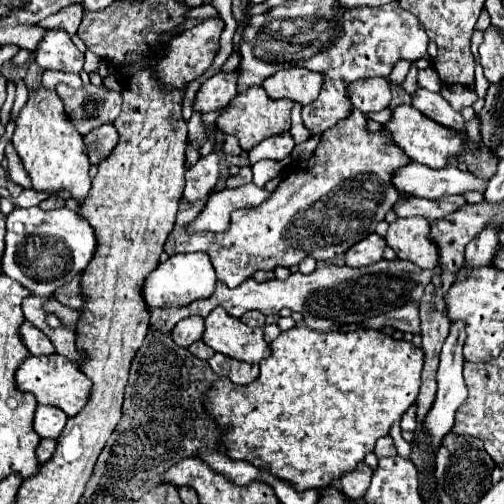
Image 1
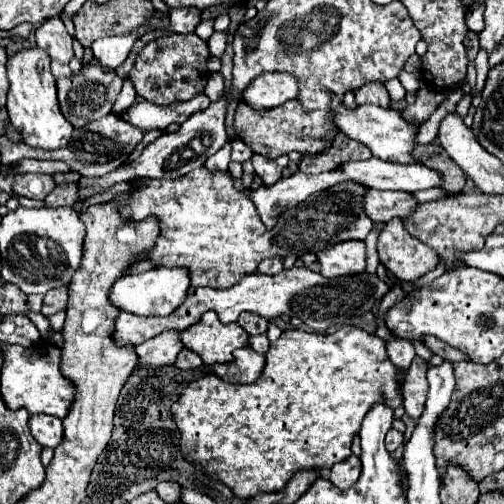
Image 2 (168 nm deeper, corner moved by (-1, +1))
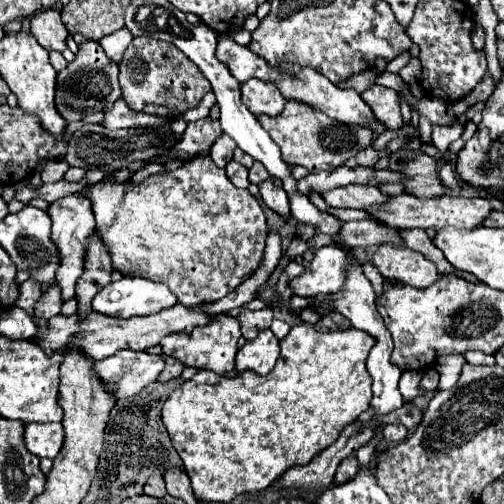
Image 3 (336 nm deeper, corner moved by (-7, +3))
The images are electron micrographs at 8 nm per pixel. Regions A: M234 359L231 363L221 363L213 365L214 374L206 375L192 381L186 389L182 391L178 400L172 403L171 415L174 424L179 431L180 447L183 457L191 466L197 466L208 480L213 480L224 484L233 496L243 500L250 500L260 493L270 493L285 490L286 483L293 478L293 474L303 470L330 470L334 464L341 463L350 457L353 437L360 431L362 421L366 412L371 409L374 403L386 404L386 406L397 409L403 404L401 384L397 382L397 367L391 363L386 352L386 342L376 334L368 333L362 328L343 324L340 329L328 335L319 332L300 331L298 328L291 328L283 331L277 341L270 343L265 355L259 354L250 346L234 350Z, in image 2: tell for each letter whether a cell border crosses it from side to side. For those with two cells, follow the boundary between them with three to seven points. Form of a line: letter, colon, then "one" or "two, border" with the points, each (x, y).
A: two, border (265, 355), (263, 368), (252, 382), (225, 382), (217, 374), (214, 374)

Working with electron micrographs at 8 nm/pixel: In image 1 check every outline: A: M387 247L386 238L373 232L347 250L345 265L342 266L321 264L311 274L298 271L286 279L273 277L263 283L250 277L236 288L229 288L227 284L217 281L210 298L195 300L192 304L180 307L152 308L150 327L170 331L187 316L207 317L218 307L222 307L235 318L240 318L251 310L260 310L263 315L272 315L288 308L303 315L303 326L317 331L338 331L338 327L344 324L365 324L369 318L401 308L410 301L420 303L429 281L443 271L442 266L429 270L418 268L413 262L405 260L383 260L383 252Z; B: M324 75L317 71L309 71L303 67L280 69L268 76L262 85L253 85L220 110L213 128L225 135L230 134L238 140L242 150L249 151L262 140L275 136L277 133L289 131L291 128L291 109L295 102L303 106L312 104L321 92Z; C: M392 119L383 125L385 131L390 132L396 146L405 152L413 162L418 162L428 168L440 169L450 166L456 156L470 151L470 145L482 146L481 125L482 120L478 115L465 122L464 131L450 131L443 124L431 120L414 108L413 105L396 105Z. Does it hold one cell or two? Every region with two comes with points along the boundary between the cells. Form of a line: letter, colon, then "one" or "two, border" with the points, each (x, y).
A: two, border (382, 259), (358, 267), (345, 265)
B: two, border (262, 85), (266, 92), (274, 99), (287, 98), (293, 103)
C: one

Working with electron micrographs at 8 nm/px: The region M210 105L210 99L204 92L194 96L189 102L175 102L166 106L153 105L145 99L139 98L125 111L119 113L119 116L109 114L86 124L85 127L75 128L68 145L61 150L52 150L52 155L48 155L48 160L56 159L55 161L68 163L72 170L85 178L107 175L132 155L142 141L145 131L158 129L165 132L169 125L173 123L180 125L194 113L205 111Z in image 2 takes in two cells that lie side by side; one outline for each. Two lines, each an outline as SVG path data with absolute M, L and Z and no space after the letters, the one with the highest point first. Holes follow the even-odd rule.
M204 92L194 96L189 102L175 102L166 106L153 105L139 98L125 111L119 113L119 118L125 123L139 127L143 132L152 129L165 132L169 125L173 123L180 125L194 113L205 111L210 105L210 99Z
M109 114L86 124L85 127L75 128L68 145L61 150L52 150L48 160L56 159L55 161L68 163L72 170L85 178L101 177L122 165L142 141L144 134L139 127L123 122L117 115Z

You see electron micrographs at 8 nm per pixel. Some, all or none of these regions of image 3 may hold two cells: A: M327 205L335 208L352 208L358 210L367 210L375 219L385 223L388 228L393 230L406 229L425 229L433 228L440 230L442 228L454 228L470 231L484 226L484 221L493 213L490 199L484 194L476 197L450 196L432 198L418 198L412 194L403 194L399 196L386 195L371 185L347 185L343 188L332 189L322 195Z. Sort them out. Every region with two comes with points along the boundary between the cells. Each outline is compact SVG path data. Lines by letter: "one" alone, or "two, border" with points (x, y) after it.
A: two, border (391, 200), (381, 206), (366, 209)

